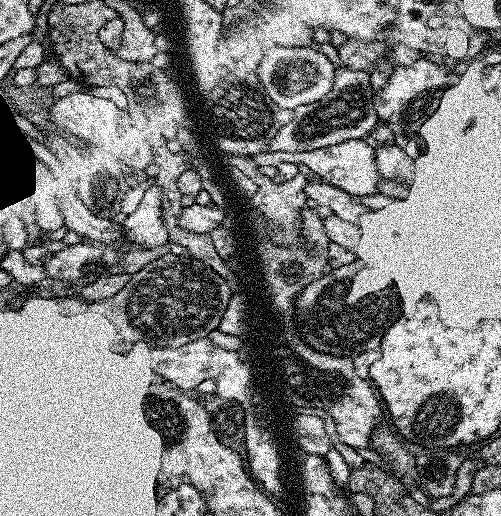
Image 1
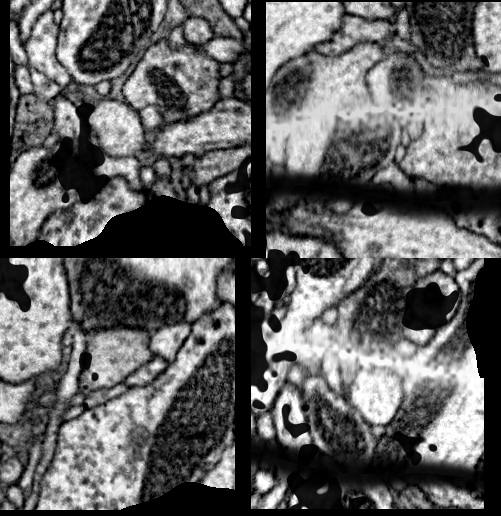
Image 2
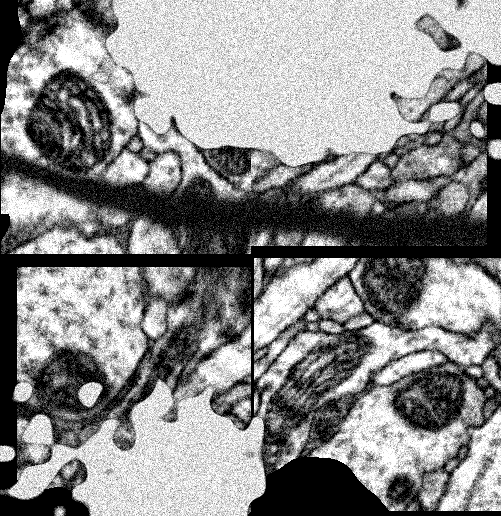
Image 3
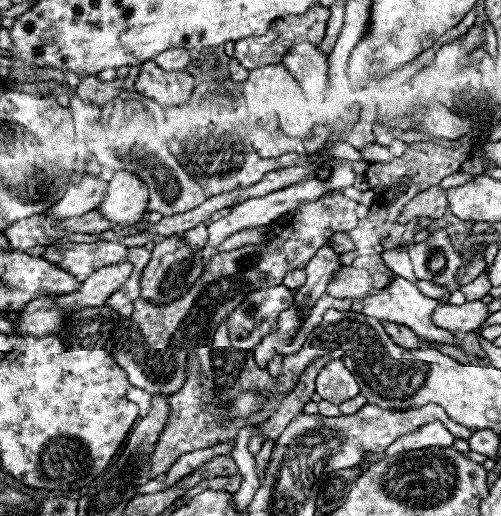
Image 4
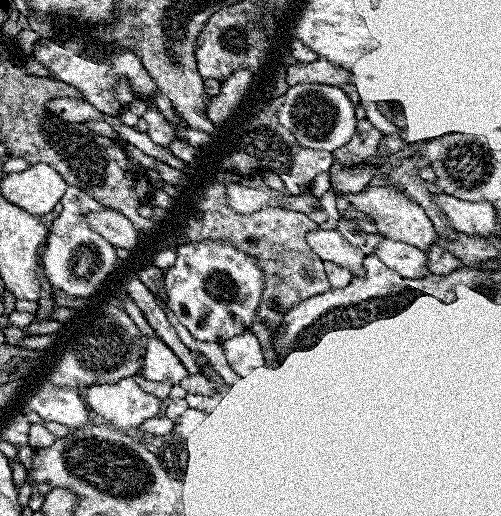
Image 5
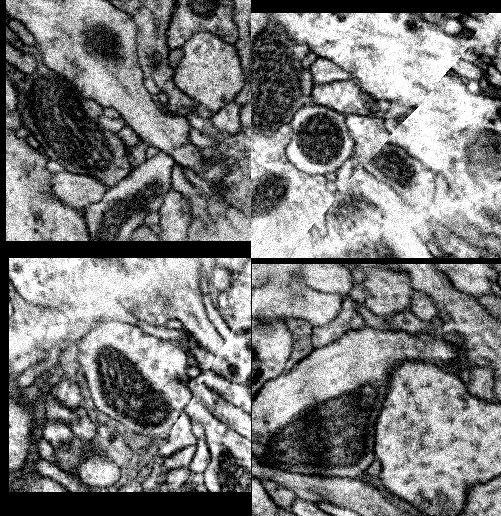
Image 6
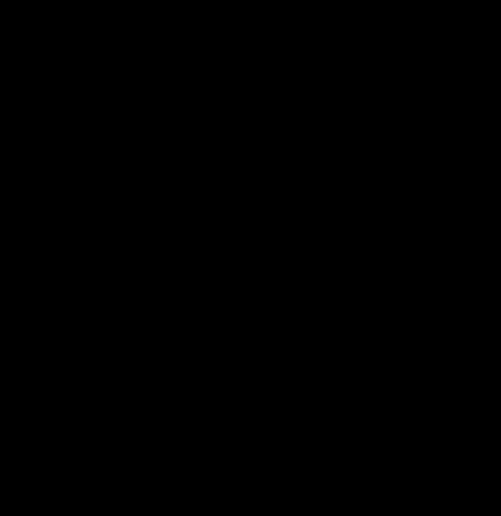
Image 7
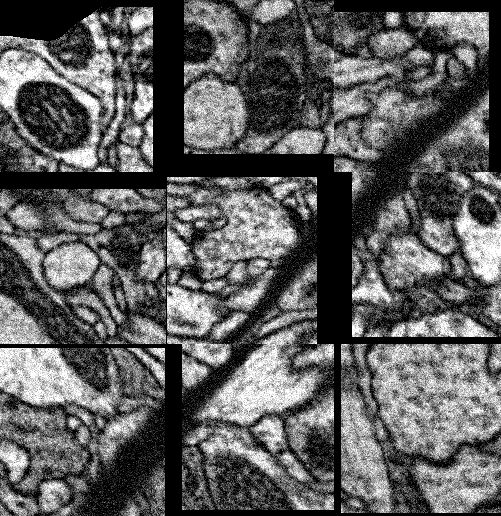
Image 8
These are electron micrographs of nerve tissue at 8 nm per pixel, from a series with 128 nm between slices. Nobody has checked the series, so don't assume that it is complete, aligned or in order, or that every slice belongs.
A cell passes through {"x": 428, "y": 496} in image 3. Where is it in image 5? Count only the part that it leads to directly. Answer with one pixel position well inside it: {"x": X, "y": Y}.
{"x": 59, "y": 505}

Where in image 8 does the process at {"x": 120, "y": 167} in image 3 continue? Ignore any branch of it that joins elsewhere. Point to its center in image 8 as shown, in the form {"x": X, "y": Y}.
{"x": 486, "y": 238}

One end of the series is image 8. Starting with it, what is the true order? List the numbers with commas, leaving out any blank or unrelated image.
8, 2, 6, 5, 1, 4, 3

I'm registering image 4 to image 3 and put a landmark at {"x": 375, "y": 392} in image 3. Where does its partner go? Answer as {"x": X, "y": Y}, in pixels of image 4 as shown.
{"x": 380, "y": 471}

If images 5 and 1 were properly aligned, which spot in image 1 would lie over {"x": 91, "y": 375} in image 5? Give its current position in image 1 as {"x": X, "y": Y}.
{"x": 157, "y": 336}

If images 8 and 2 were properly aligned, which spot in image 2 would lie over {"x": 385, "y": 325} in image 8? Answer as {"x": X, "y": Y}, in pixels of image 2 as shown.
{"x": 335, "y": 243}

